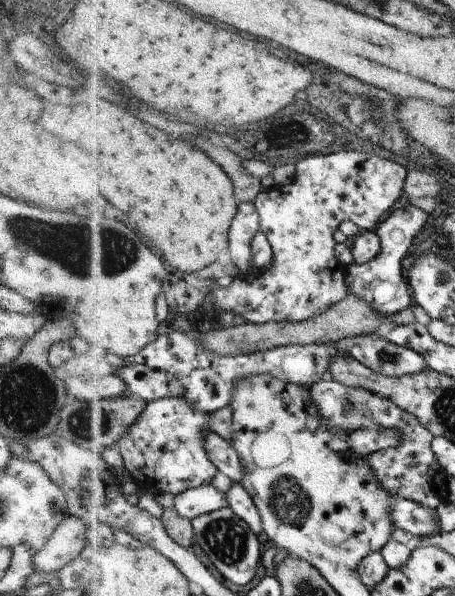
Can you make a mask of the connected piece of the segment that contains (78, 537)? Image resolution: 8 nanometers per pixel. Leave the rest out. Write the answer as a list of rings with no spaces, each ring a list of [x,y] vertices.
[[[67,517],[55,529],[47,544],[33,557],[34,573],[58,572],[72,556],[80,556],[87,548],[86,527],[81,519]]]

